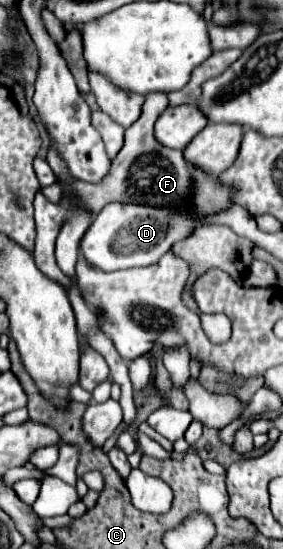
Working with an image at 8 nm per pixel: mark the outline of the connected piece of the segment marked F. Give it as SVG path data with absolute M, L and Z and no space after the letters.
M151 93L145 97L141 117L125 131L125 145L119 155L113 159L111 173L101 185L91 185L85 181L73 181L71 185L63 185L65 201L71 201L71 195L79 195L81 201L97 215L111 201L135 201L149 205L169 205L181 207L185 205L191 193L191 173L187 173L187 163L183 159L183 151L173 151L163 147L155 135L153 125L157 117L167 109L169 101L165 93Z

